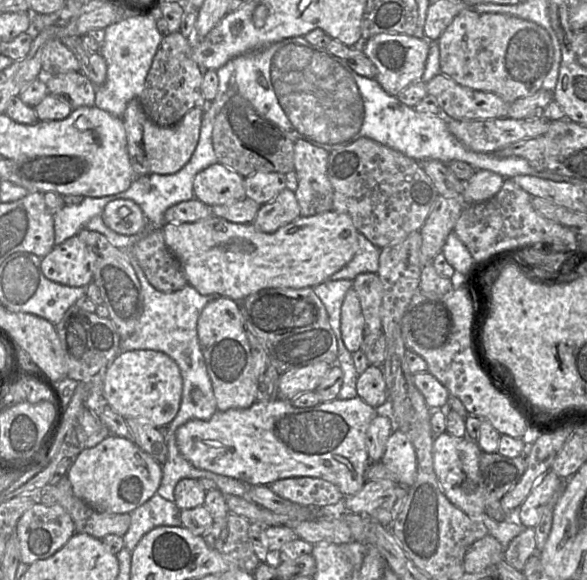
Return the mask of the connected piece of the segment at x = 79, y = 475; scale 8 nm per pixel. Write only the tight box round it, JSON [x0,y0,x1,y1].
[66,435,162,514]

